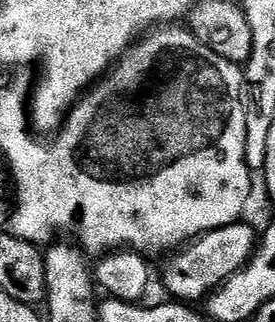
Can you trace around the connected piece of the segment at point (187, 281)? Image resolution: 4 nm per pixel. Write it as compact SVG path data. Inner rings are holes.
M241 220L217 230L207 230L199 238L175 251L171 255L172 262L164 266L164 286L172 293L169 295L173 299L196 304L199 298L200 301L207 299L212 291L237 274L251 260L258 245L257 231L255 234L246 223Z

